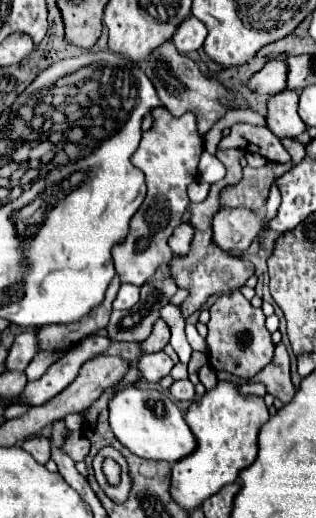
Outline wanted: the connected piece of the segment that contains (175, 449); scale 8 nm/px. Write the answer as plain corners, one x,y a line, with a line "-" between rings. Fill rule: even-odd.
135,385
123,387
109,401
109,423
117,441
145,459
163,459
173,463
195,449
193,433
185,425
179,407
165,395
165,391
139,389

